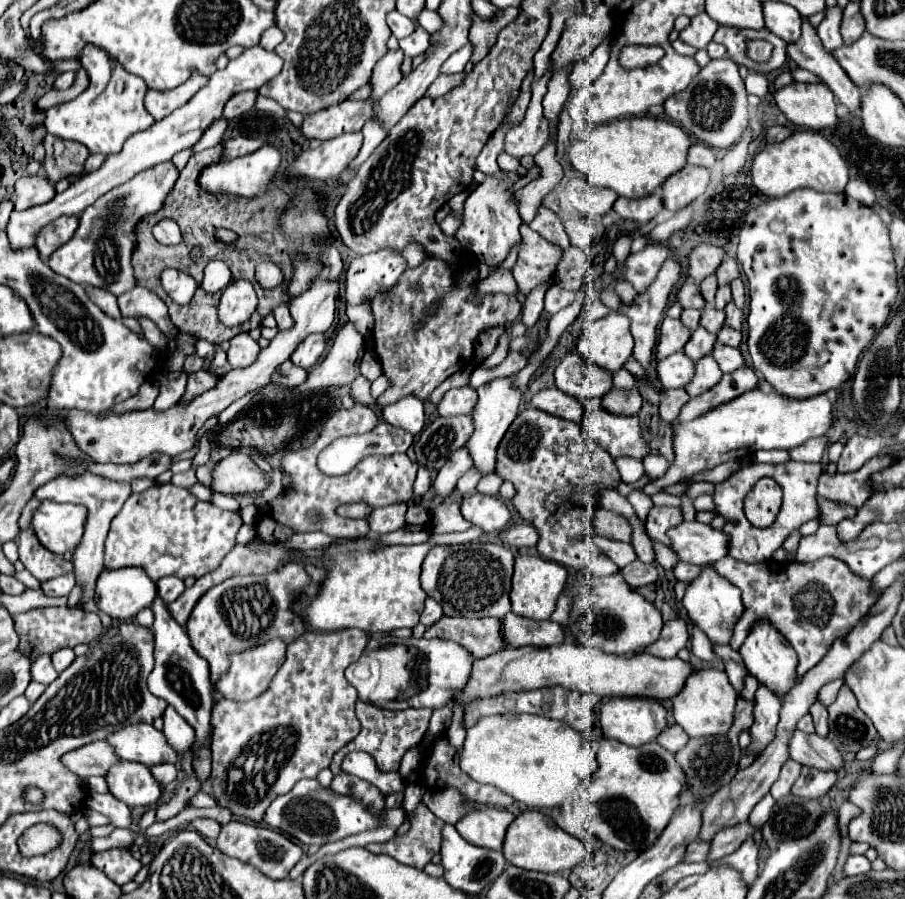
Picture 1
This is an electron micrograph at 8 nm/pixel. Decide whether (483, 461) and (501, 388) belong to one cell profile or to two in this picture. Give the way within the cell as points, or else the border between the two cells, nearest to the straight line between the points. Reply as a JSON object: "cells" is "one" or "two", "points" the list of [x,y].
{"cells":"one","points":[[486,425]]}

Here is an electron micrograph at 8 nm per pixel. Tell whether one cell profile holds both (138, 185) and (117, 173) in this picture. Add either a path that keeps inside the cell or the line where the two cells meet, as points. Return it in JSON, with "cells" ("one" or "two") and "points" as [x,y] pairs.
{"cells":"two","points":[[93,205],[100,197],[107,195],[108,191],[124,186],[124,183],[130,181],[140,171],[145,171],[160,163],[170,162]]}

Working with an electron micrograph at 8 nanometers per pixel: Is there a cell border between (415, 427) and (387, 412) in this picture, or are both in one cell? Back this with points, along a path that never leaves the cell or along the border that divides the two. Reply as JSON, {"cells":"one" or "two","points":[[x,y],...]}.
{"cells":"one","points":[[401,414]]}

